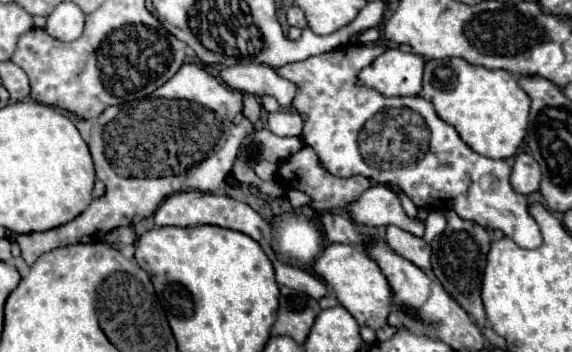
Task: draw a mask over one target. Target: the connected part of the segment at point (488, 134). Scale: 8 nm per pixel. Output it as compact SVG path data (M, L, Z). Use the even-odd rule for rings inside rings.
M426 58L424 64L424 88L420 92L424 100L430 100L436 108L436 114L456 128L460 138L480 156L488 158L510 158L518 152L526 128L528 128L528 110L530 110L530 98L520 90L516 76L506 70L488 70L484 66L476 66L466 62L464 58Z

